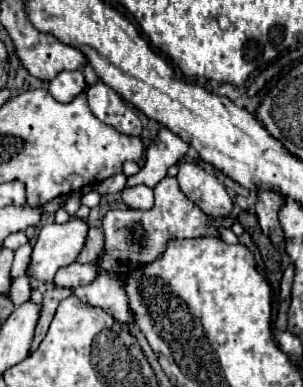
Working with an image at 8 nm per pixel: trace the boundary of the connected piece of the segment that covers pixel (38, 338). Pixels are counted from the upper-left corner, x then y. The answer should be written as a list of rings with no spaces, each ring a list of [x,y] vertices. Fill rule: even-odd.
[[[49,287],[43,295],[43,303],[41,303],[41,317],[39,317],[39,323],[37,323],[37,329],[35,329],[35,339],[31,343],[31,353],[39,347],[39,343],[43,341],[43,337],[47,335],[47,329],[49,329],[49,323],[57,311],[57,305],[61,303],[61,299],[69,297],[73,291],[71,289],[63,289],[63,287]]]

